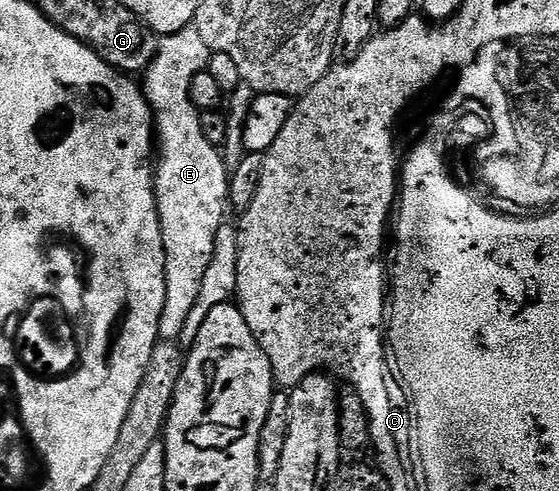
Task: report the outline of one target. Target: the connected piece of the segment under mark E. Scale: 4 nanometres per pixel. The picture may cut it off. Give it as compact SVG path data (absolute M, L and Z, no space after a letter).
M191 25L180 29L175 35L167 35L159 42L158 53L153 62L144 72L144 90L146 92L146 100L150 103L150 109L154 112L154 120L156 122L156 143L160 148L160 162L156 167L156 176L154 179L154 195L158 199L158 216L160 217L160 225L162 226L162 236L164 237L164 249L166 250L166 305L162 320L160 321L159 336L166 341L178 341L181 337L181 330L184 329L185 323L189 319L194 307L198 301L203 298L203 287L205 285L205 274L208 267L213 261L213 253L217 245L217 234L223 224L227 222L226 211L228 212L228 200L230 198L230 184L232 180L231 172L228 170L225 160L223 159L223 152L219 148L214 147L211 141L208 141L202 128L202 116L200 108L194 102L194 80L207 70L210 66L210 58L212 56L211 49L204 43L204 37L200 37L197 27Z

